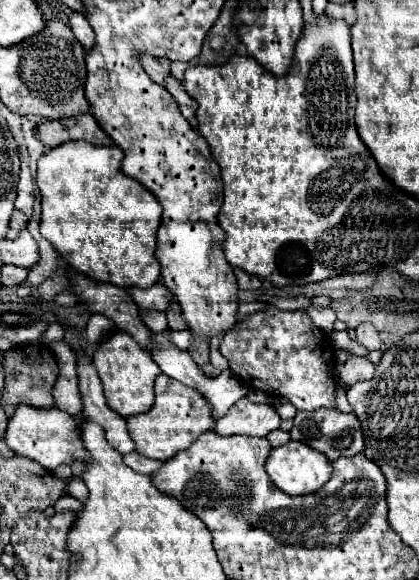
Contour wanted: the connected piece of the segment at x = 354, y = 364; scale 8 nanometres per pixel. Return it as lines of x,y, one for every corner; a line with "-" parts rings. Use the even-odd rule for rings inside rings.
351,356
345,364
337,366
337,380
341,384
355,384
375,376
375,364
361,356

